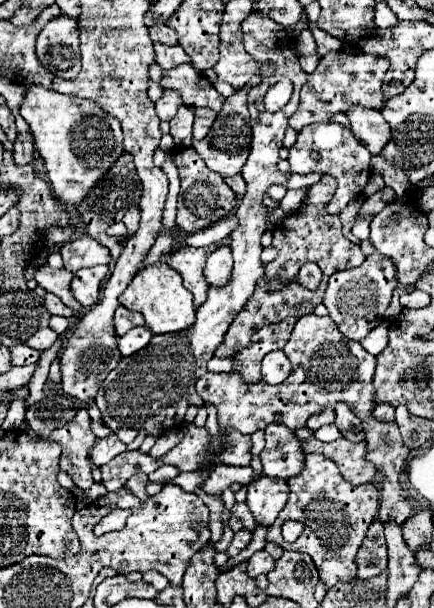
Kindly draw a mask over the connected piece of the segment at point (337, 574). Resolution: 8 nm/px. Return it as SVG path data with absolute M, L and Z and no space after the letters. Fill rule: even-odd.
M306 454L304 470L290 478L288 486L290 498L276 522L268 528L268 542L274 542L284 550L310 552L326 590L356 580L356 554L366 538L370 522L374 522L378 514L378 488L374 484L352 486L342 478L338 466L322 454ZM286 520L298 520L304 524L304 532L294 544L288 544L280 534L280 526Z

